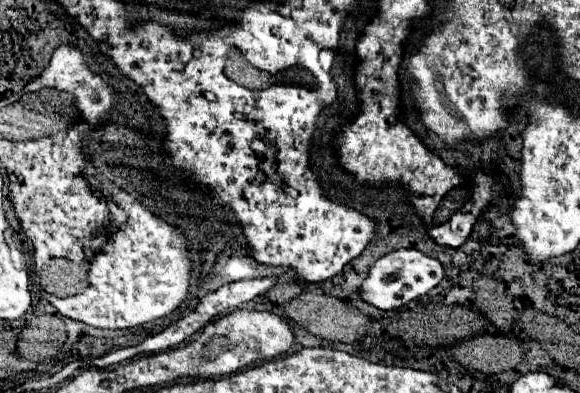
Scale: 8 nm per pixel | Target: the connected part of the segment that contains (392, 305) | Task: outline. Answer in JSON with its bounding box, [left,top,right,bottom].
[360,248,444,310]

